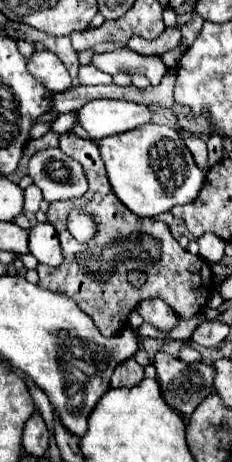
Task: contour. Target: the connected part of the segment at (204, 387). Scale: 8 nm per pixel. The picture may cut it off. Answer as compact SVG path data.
M158 351L154 357L158 383L164 401L182 415L190 415L204 397L214 391L216 369L206 363L184 363L178 357Z

